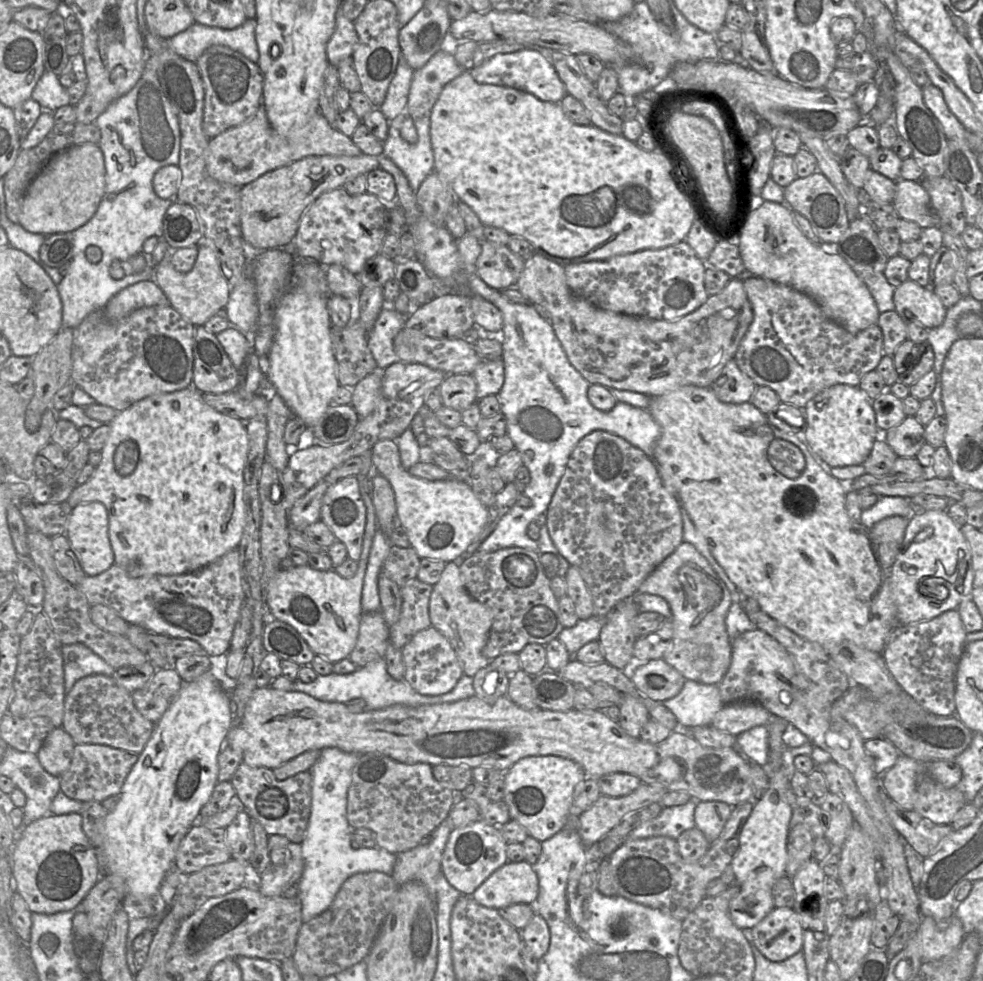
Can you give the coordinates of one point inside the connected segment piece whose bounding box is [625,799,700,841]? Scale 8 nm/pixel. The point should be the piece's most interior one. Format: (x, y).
(672, 821)

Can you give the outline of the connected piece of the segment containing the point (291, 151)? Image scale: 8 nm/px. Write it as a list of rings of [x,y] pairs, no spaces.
[[[263,102],[257,112],[242,124],[229,128],[211,139],[205,152],[206,170],[213,179],[236,187],[243,187],[267,172],[299,161],[308,156],[358,156],[361,150],[351,137],[332,127],[318,111],[308,122],[286,136],[271,127]]]

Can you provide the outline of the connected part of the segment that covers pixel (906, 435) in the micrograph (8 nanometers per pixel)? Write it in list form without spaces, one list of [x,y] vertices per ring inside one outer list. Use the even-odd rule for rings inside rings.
[[[906,416],[901,423],[887,430],[886,442],[898,457],[915,457],[926,443],[925,426],[914,416]]]

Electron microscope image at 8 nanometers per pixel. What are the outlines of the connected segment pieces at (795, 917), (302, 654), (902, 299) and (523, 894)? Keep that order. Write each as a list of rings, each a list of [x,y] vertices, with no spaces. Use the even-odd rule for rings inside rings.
[[[774,907],[752,930],[757,949],[770,961],[784,961],[803,948],[801,917],[794,908]]]
[[[273,617],[272,621],[264,625],[262,639],[268,653],[299,666],[309,665],[315,656],[294,627]]]
[[[907,279],[894,289],[895,311],[907,325],[918,323],[932,329],[943,324],[947,309],[931,287],[922,287]]]
[[[527,861],[507,862],[494,871],[471,895],[481,906],[500,909],[512,904],[535,905],[538,877]]]

